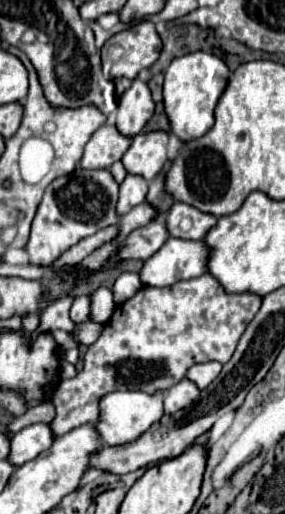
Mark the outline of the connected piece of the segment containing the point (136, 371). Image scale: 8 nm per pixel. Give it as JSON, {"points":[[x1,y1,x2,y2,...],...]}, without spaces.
{"points":[[204,273,196,279,178,281,170,287,142,287,134,297,116,307,110,321,104,325,102,335,92,343,84,357,84,369,74,379,64,379,52,403,56,407,56,417,50,423,52,433,64,435,84,423,96,423,100,419,100,399,114,391,144,391,154,395,156,391,168,391,180,383,188,369,196,363,218,361,226,363,236,349,238,339,242,337,248,323,254,319,262,305,262,297,254,293,226,293,216,277]]}

